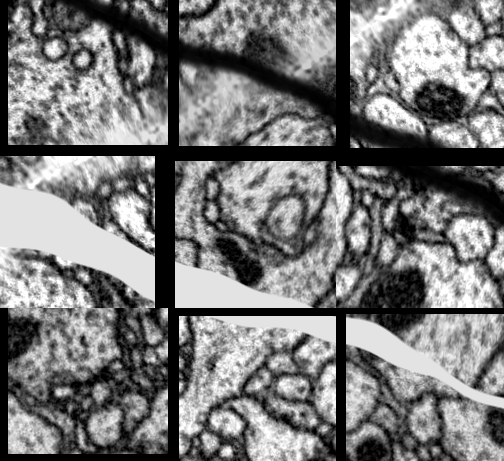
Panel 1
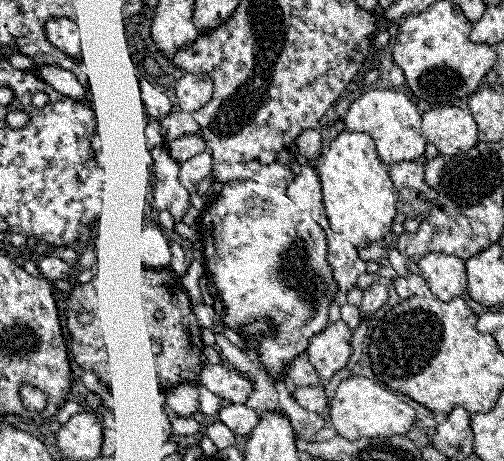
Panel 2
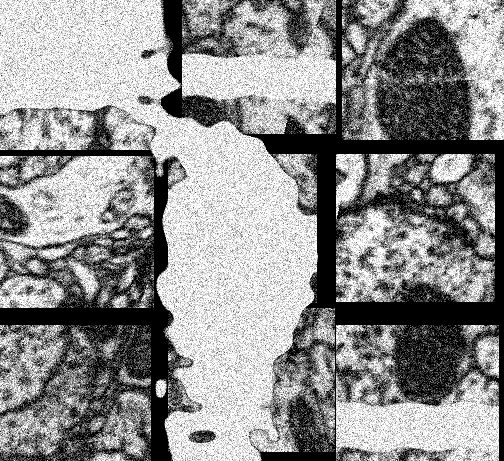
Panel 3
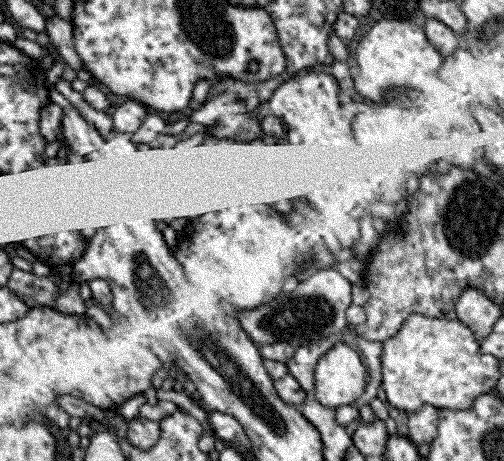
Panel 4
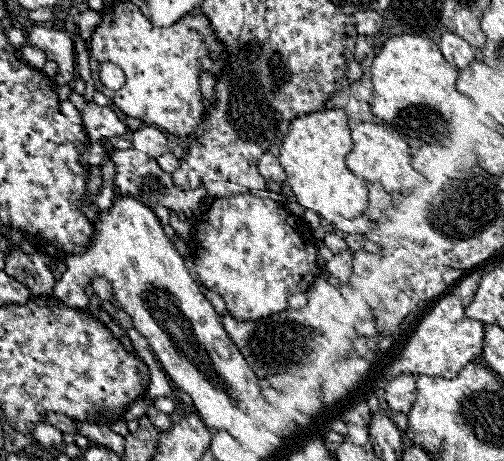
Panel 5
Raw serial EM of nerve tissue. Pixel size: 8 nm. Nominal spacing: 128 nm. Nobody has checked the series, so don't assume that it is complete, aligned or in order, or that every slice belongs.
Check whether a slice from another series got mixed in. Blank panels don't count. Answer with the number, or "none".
3

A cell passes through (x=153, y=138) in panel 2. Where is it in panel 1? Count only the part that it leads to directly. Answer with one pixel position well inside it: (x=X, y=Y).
(x=142, y=62)

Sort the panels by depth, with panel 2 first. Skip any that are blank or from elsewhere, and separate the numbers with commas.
2, 1, 5, 4

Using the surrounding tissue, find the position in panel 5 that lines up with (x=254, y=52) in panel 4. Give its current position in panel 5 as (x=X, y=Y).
(x=268, y=79)

